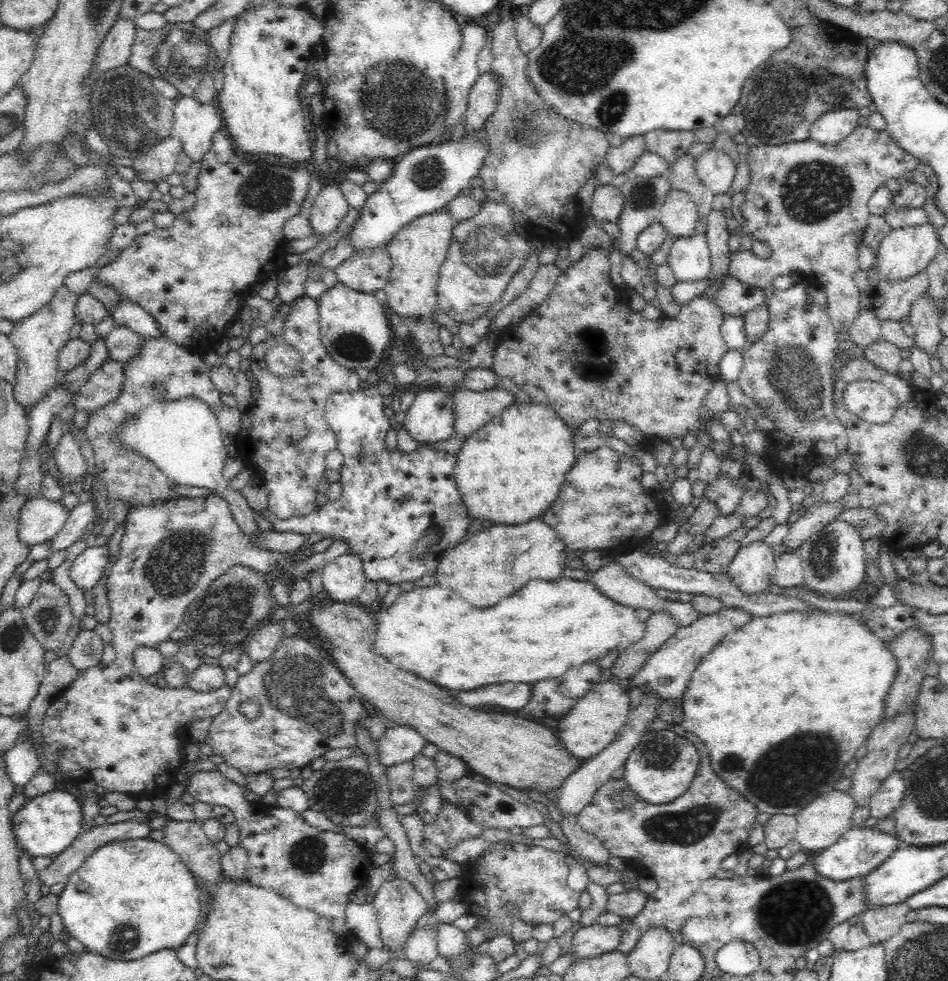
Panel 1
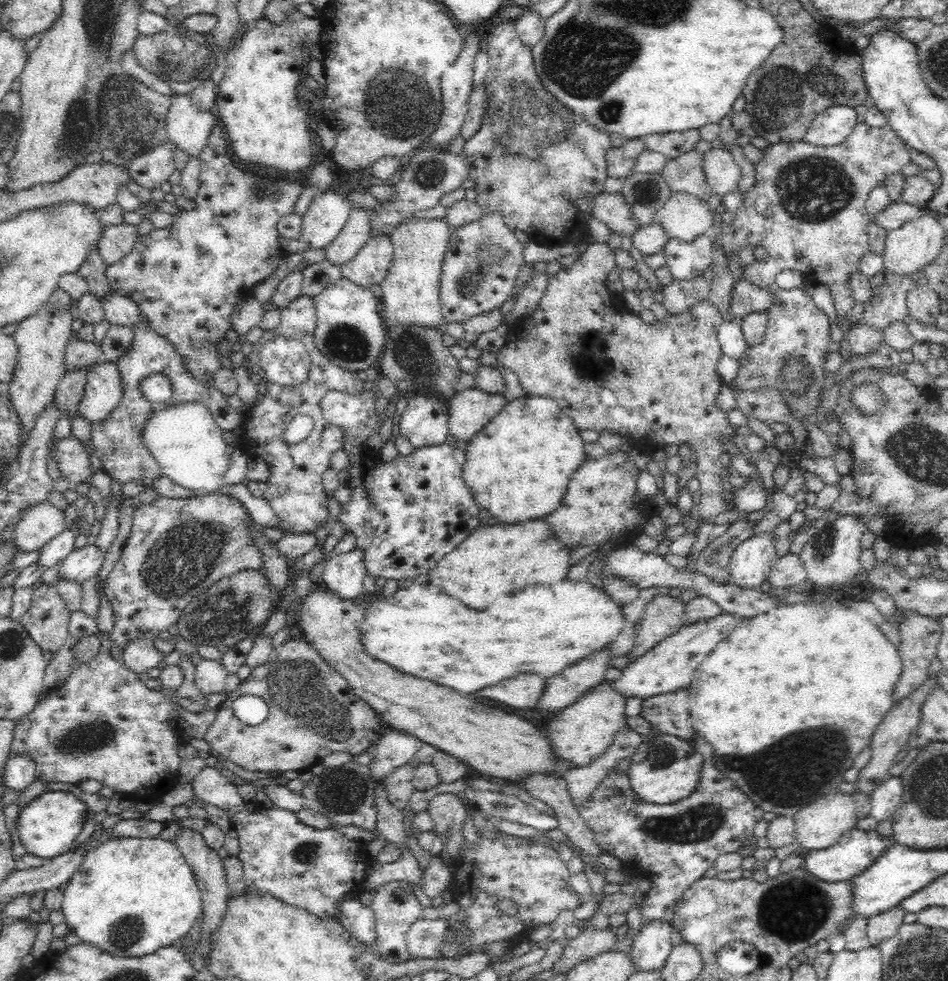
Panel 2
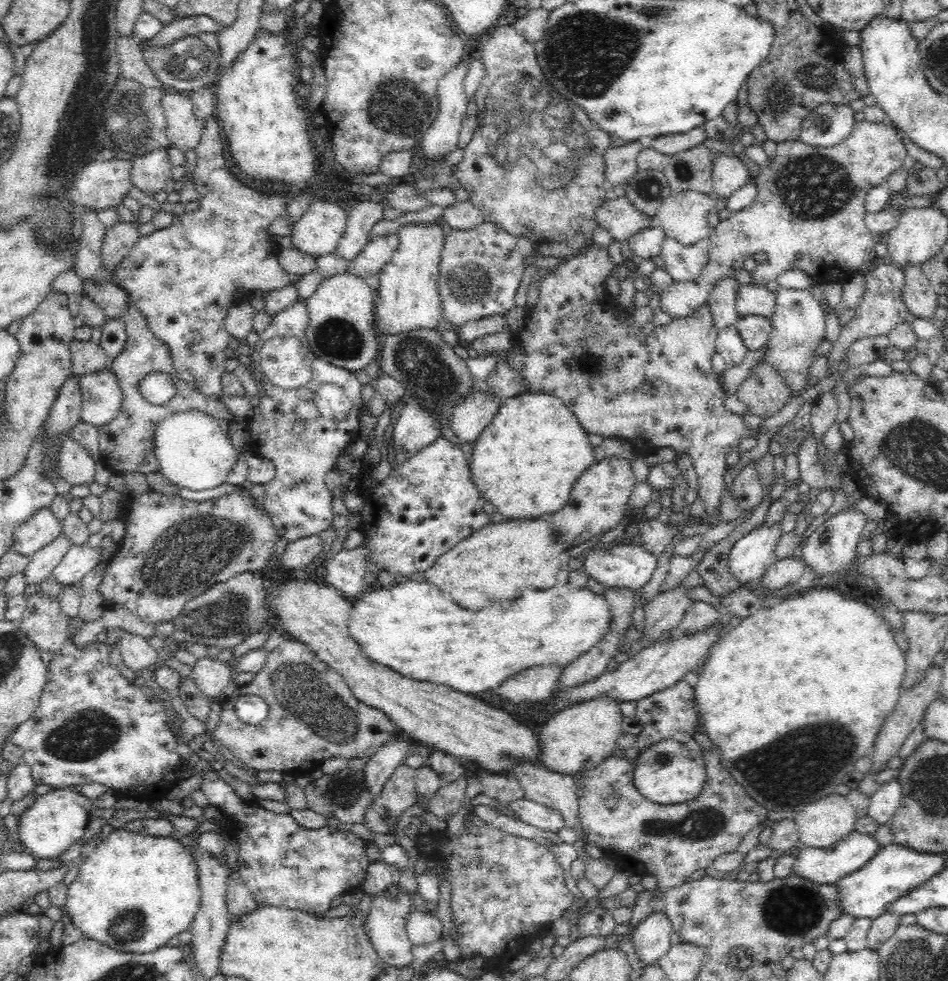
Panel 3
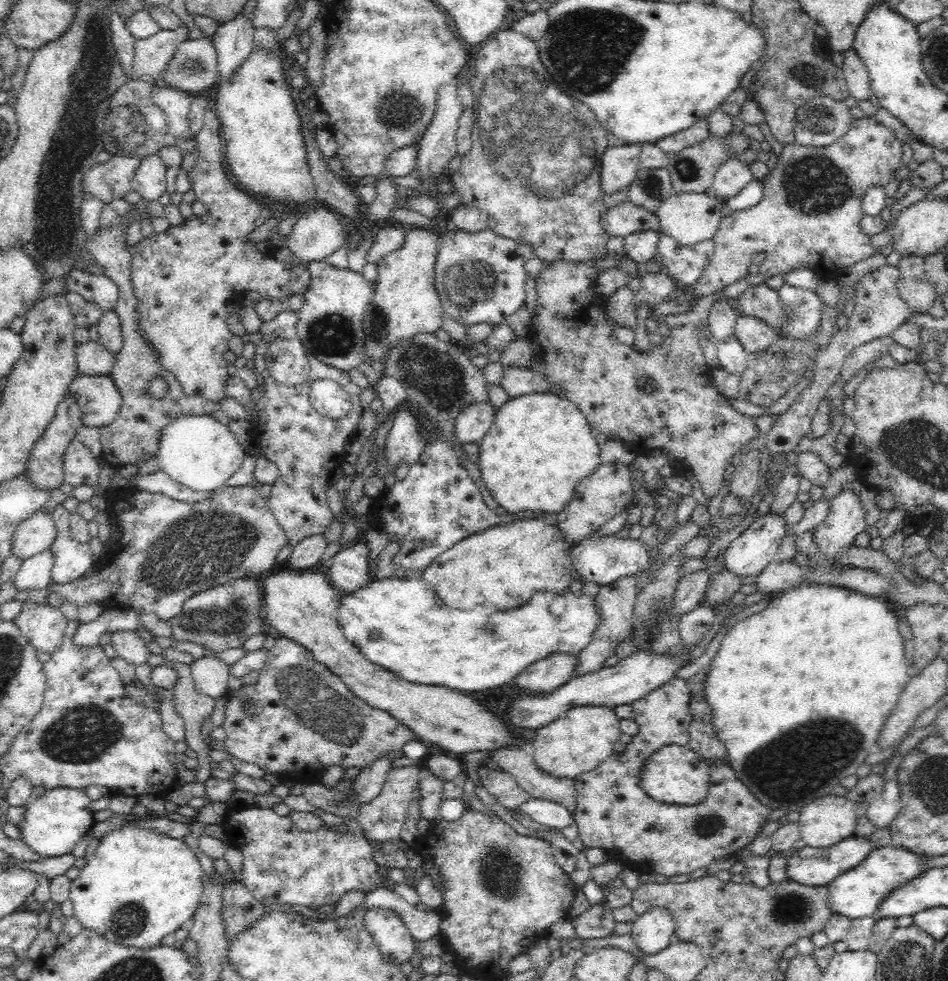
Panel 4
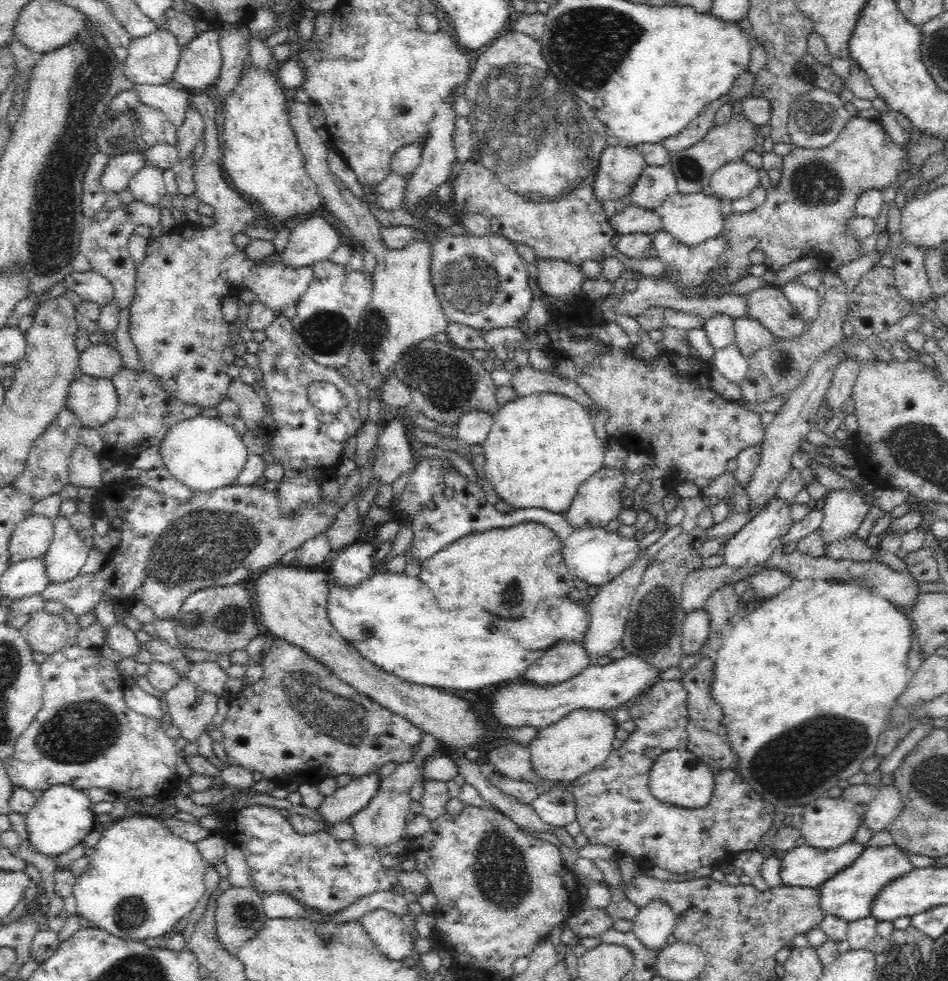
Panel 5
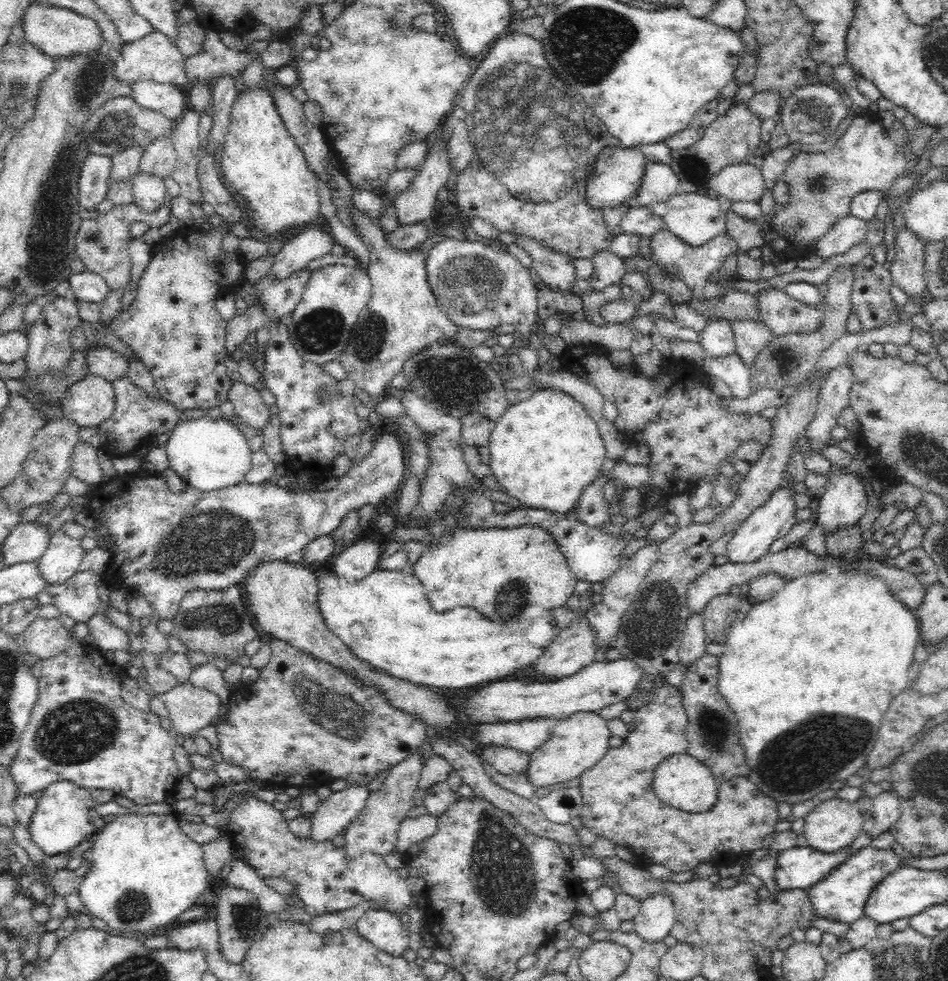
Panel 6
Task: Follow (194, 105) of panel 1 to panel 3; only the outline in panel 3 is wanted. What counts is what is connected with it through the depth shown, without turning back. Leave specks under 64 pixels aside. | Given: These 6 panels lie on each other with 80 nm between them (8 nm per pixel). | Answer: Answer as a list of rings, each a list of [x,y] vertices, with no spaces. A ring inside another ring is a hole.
[[[164,89],[160,103],[165,112],[165,132],[170,146],[195,151],[200,144],[205,120],[196,117],[189,94]]]

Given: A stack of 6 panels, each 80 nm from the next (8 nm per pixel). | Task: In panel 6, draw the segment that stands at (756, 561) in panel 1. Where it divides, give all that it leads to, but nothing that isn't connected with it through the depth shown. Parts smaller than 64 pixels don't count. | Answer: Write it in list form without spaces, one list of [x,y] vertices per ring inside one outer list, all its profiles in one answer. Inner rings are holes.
[[[782,486],[776,492],[772,492],[772,496],[760,505],[760,508],[756,508],[745,521],[742,521],[732,539],[727,543],[725,555],[728,556],[728,560],[734,564],[736,562],[750,564],[766,556],[772,543],[776,542],[778,538],[786,536],[796,524],[796,510],[792,492],[784,490]]]

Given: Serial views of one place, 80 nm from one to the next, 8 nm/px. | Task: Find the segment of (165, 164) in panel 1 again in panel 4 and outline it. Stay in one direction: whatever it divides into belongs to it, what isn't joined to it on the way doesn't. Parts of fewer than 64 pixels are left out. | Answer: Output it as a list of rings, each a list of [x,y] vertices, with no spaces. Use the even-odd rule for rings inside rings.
[[[158,153],[139,159],[140,164],[136,168],[131,180],[131,189],[136,190],[139,196],[146,202],[159,201],[160,196],[166,192],[166,165]]]

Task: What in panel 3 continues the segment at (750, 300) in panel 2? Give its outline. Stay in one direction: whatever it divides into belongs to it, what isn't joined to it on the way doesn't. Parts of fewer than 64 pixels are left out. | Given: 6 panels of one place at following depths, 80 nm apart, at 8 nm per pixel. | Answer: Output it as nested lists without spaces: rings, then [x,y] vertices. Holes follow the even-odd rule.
[[[754,283],[738,285],[735,307],[741,317],[760,315],[771,320],[775,309],[775,293],[767,286]]]

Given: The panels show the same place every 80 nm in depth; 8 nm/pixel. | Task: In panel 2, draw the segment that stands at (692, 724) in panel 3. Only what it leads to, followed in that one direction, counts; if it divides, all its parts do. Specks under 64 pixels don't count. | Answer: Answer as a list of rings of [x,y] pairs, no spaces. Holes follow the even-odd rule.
[[[688,689],[644,699],[640,716],[653,726],[643,740],[658,734],[670,734],[689,741],[702,756],[700,778],[695,789],[674,804],[650,804],[635,794],[627,772],[618,773],[614,766],[590,798],[579,806],[579,816],[592,831],[594,841],[602,847],[604,854],[610,854],[610,862],[626,875],[628,882],[644,877],[651,881],[651,889],[645,893],[639,909],[643,922],[667,920],[672,923],[674,906],[681,900],[684,890],[700,880],[708,868],[714,867],[720,854],[730,854],[742,848],[744,840],[753,835],[754,827],[765,813],[716,768],[712,745],[688,724]]]

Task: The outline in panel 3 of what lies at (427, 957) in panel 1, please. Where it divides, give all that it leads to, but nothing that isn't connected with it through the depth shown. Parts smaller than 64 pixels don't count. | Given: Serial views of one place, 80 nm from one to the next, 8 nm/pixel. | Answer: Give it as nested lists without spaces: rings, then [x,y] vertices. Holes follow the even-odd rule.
[[[414,910],[406,918],[406,930],[411,946],[432,944],[442,937],[442,921],[430,913]]]

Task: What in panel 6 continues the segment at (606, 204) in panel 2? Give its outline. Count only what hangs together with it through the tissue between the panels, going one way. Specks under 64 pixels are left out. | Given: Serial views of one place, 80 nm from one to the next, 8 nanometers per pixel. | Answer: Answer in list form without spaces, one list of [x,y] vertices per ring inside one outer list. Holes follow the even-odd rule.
[[[632,205],[620,224],[622,233],[651,237],[660,230],[666,229],[663,218],[657,216],[652,207]]]

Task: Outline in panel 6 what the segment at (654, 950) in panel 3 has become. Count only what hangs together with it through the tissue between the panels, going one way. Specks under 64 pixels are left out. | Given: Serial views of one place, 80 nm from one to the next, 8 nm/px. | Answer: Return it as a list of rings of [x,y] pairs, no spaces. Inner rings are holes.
[[[652,894],[644,898],[633,921],[633,930],[640,938],[646,942],[662,942],[676,924],[672,899],[663,894]]]

